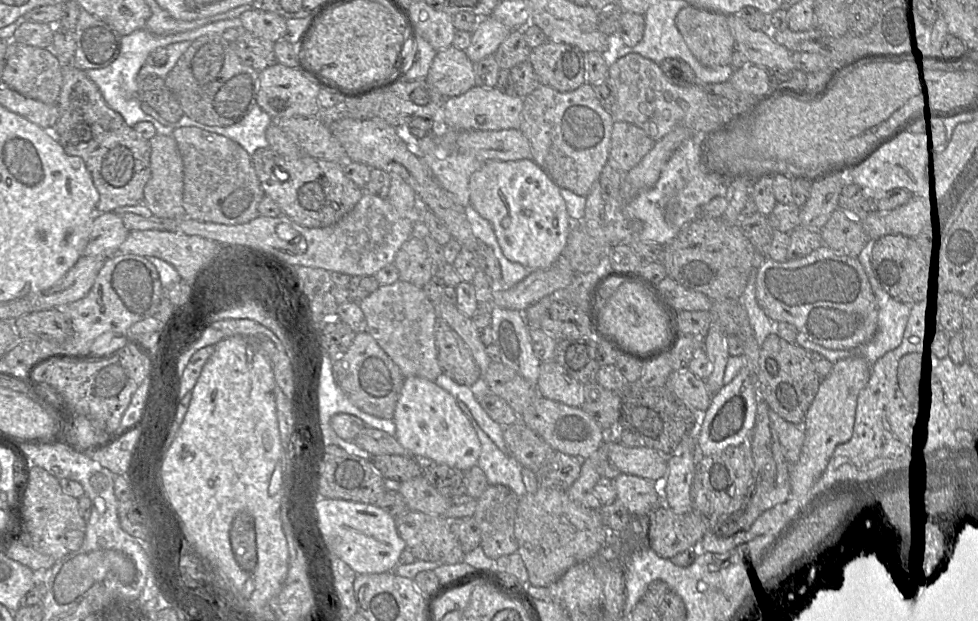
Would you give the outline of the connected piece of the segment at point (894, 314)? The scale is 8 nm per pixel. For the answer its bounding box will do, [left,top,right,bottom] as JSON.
[795,238,911,364]

